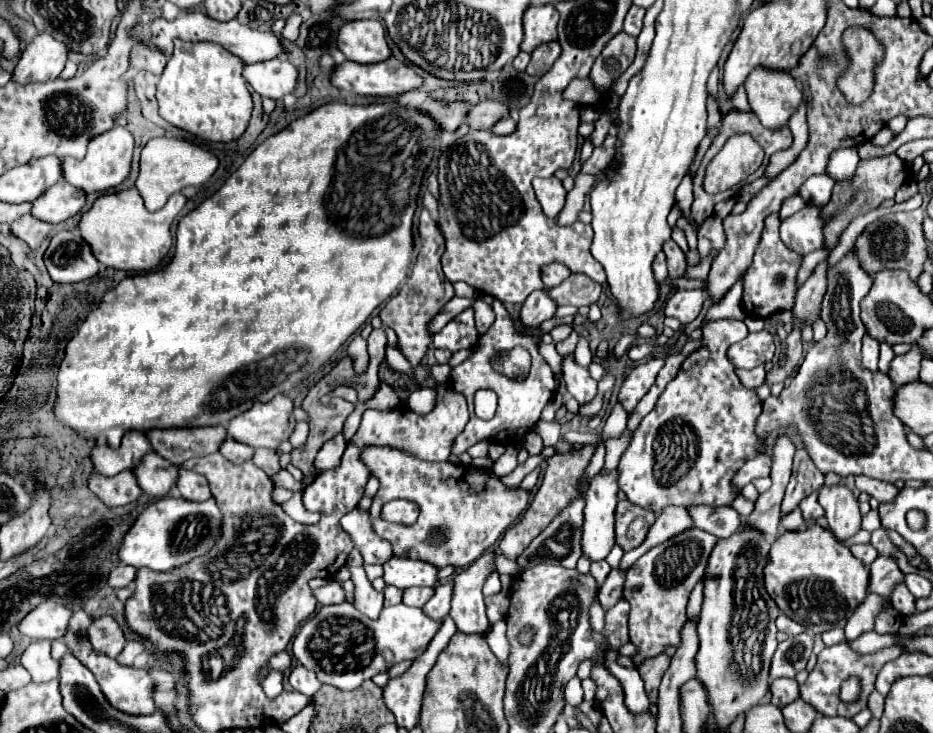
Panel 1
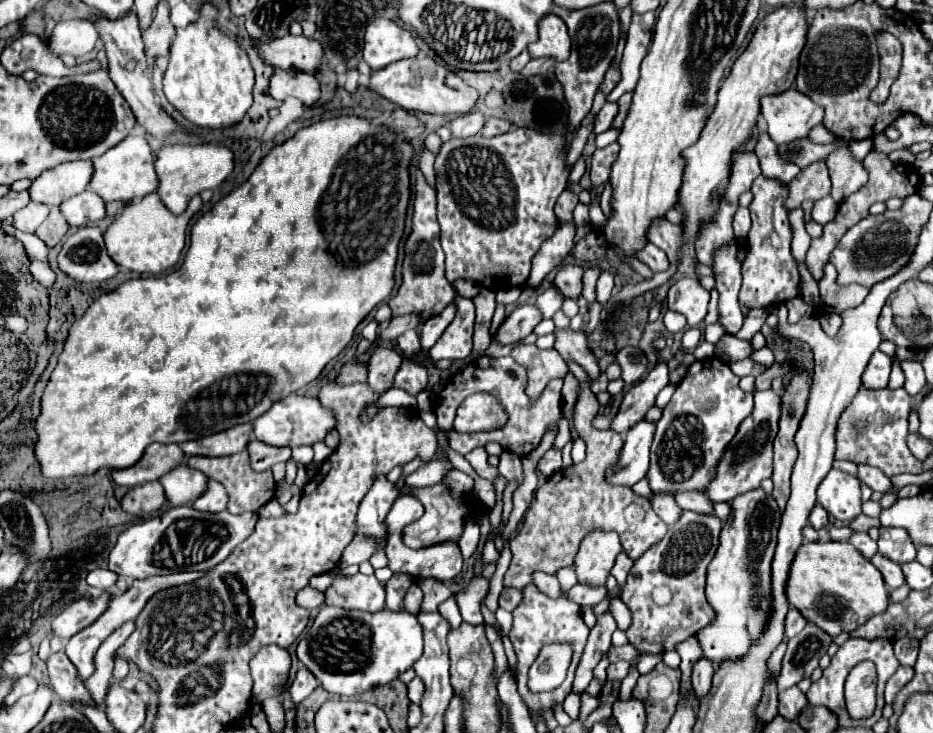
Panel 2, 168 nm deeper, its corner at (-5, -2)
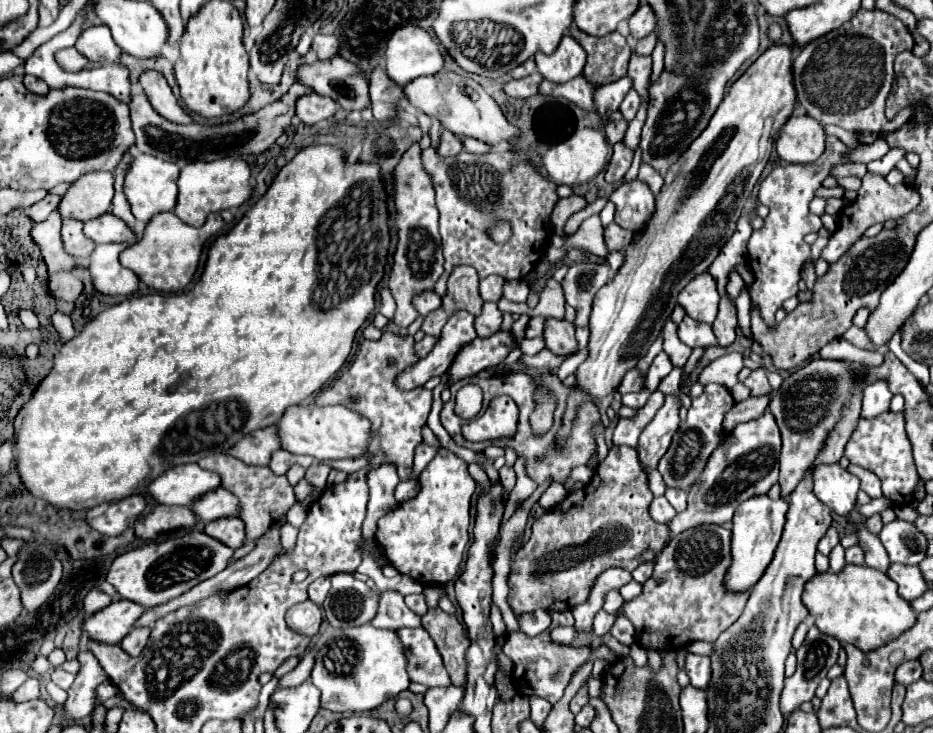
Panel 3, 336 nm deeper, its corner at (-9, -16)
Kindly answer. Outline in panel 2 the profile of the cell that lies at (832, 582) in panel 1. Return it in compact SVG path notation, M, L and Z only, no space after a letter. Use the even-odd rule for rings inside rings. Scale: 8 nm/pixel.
M834 540L806 542L804 546L800 546L796 558L792 560L792 570L788 572L786 594L792 608L800 610L808 622L820 626L832 638L838 636L840 632L856 630L858 626L868 622L868 618L884 612L888 606L888 590L884 586L882 574L874 568L874 564L866 560L850 542L834 542Z

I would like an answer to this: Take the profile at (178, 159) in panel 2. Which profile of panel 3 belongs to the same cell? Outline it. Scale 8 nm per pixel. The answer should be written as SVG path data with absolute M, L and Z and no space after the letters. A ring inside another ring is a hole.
M220 158L214 162L192 162L186 164L178 178L178 204L174 214L190 224L200 228L210 212L222 212L228 208L238 208L248 202L252 196L250 184L250 166L242 158Z

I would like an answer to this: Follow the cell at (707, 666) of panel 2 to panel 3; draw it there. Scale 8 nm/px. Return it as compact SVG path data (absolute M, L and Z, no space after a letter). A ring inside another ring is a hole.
M688 654L684 662L684 670L690 678L690 684L694 688L706 690L710 682L710 658L708 656L698 656L698 654Z

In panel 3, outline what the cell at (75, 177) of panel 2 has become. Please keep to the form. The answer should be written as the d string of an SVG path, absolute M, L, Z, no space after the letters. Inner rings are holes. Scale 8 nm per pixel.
M112 172L84 174L64 194L60 202L60 212L64 218L76 218L88 222L108 212L112 196L114 196Z

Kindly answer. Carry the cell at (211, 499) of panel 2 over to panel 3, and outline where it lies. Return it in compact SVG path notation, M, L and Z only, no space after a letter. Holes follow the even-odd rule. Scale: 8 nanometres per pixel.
M220 518L220 520L212 520L204 526L204 532L216 540L220 540L222 544L228 544L228 548L240 548L246 540L246 532L244 532L244 522L240 518Z

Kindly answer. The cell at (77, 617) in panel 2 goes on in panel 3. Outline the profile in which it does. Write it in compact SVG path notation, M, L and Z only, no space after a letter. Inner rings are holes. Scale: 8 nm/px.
M128 600L112 602L84 620L84 632L98 642L118 644L134 628L142 612L144 608L140 608L140 604L132 604Z

